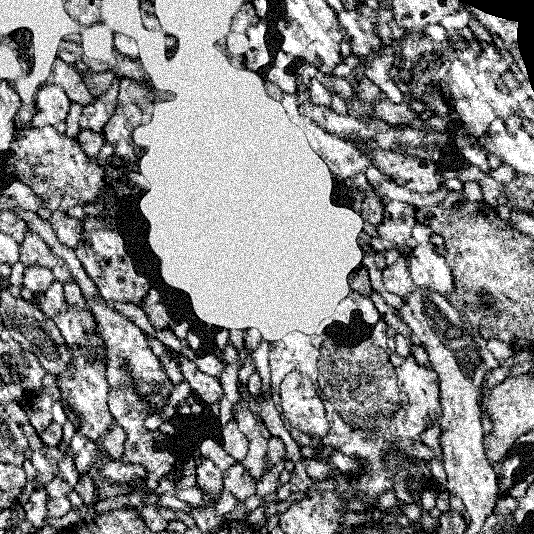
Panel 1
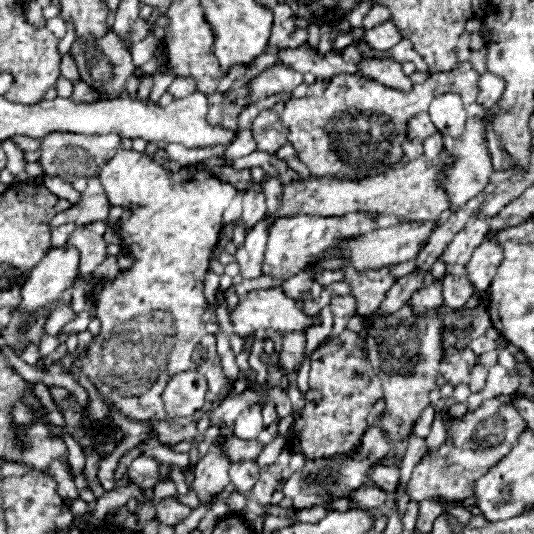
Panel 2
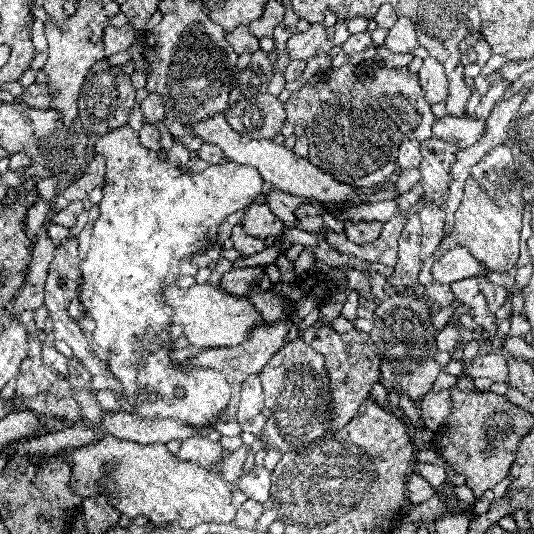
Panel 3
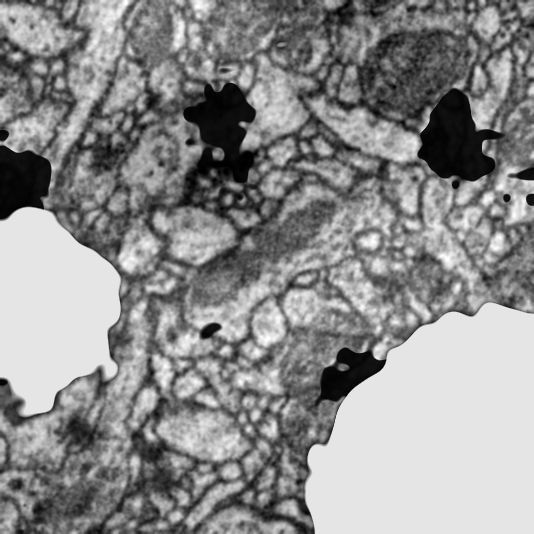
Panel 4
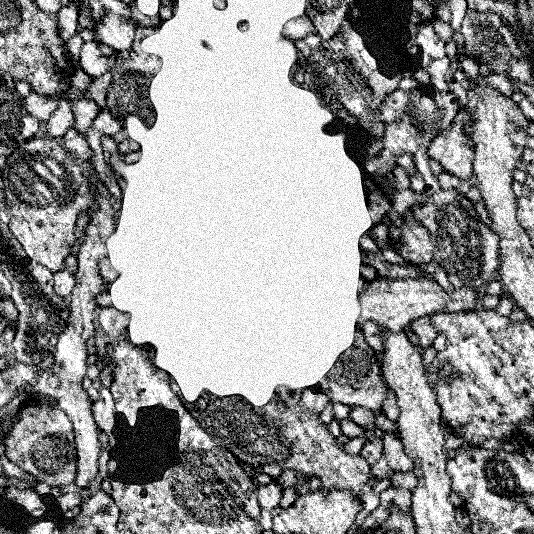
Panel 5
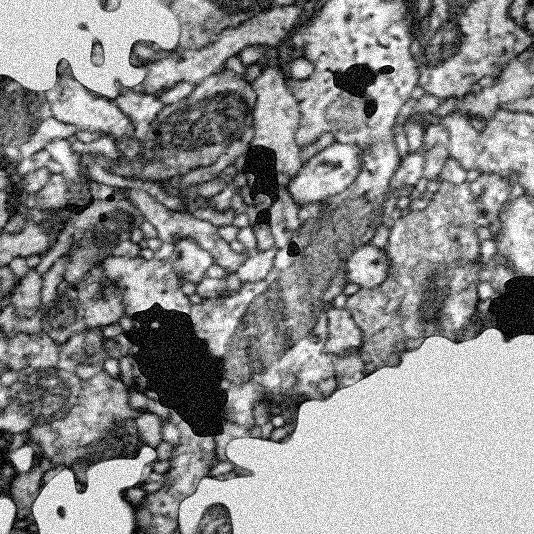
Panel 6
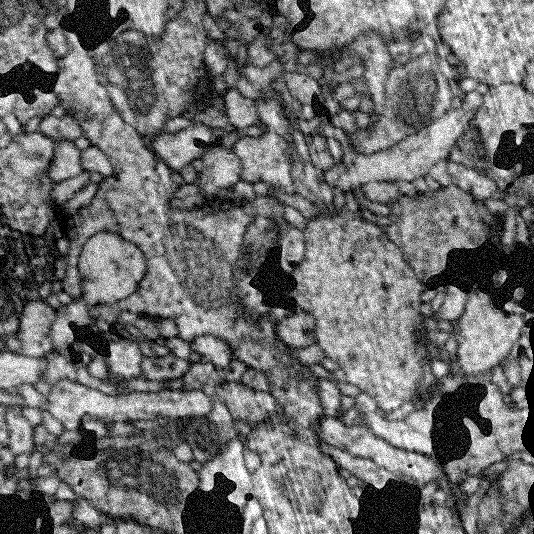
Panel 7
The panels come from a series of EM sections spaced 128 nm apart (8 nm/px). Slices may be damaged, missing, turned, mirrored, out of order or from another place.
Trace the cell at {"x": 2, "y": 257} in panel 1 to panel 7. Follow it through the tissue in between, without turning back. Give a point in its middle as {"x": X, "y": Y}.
{"x": 221, "y": 168}

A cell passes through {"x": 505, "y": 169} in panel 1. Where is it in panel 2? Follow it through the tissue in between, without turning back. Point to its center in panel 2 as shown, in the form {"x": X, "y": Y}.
{"x": 16, "y": 159}

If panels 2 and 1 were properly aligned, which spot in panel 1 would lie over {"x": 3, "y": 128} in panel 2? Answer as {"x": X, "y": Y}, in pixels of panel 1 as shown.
{"x": 500, "y": 154}

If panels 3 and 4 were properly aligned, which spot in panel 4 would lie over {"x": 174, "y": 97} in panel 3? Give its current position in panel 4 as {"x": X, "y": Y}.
{"x": 222, "y": 26}

